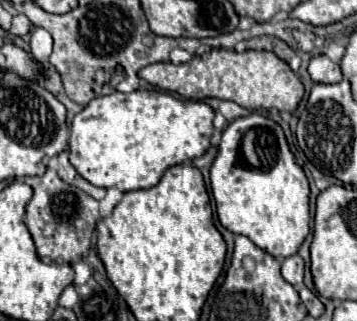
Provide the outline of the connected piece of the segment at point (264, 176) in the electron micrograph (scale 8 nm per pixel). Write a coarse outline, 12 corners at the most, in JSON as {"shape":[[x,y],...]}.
{"shape":[[231,121],[211,165],[221,225],[277,259],[309,235],[281,125]]}

